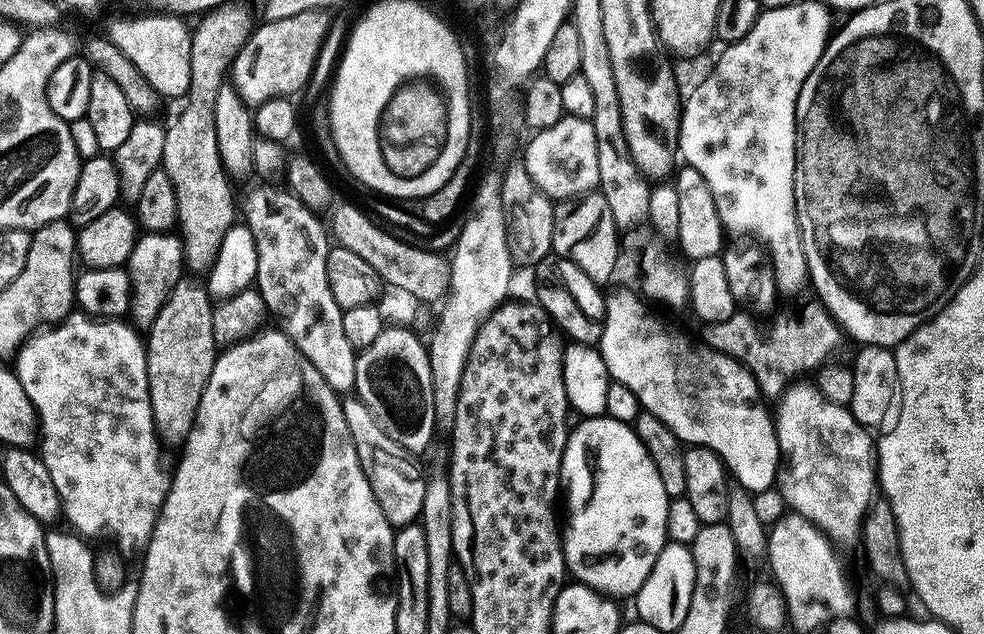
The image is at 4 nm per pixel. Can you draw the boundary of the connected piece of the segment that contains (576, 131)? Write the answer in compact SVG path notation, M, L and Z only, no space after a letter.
M567 114L561 116L554 126L539 129L524 152L523 171L542 191L559 202L579 198L599 185L598 146L594 138L591 119L583 120Z

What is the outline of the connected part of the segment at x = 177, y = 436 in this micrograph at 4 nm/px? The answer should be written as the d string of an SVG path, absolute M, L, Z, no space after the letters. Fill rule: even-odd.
M182 278L158 310L146 332L148 389L156 431L165 441L183 445L192 431L206 382L216 365L218 345L214 338L213 297L203 283Z

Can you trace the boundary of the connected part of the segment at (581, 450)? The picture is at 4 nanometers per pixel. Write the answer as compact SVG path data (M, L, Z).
M607 415L584 418L577 429L568 433L568 441L564 447L562 484L566 489L566 496L568 492L568 528L566 524L566 531L562 536L564 542L564 563L567 571L571 575L573 572L576 575L573 577L579 583L588 585L595 592L603 592L604 595L613 598L621 598L620 596L635 597L636 592L642 586L642 582L646 582L646 578L650 574L658 554L664 549L665 543L669 539L667 532L667 510L670 497L666 494L666 490L662 490L662 478L658 478L658 470L654 470L654 462L650 462L650 454L646 454L644 444L636 437L635 431L629 425L617 420L609 420Z

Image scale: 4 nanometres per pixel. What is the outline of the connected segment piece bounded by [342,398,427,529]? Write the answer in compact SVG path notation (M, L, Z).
M348 399L342 403L342 414L346 418L346 426L350 426L350 438L354 438L354 450L358 450L358 462L366 474L366 482L370 482L370 490L374 490L374 498L378 502L378 506L382 506L382 514L386 514L386 522L390 522L393 529L397 529L419 521L423 510L423 499L426 495L426 472L423 472L412 461L415 459L405 448L398 446L398 442L394 442L394 438L390 438L390 434L386 434L386 430L382 430L382 426L374 418L374 414L370 414L370 410L360 399Z

